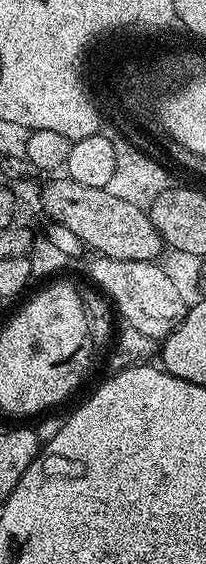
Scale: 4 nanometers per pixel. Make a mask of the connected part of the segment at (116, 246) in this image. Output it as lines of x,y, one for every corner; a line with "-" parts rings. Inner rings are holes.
51,177
47,184
42,184
39,195
42,214
47,214
47,219
52,223
60,223
70,232
75,233
86,248
96,255
116,258
120,261
155,261
164,254
165,244
157,229
151,223
151,216
138,202
123,200
114,195
111,189
94,187
93,185
77,185
77,181
66,177

